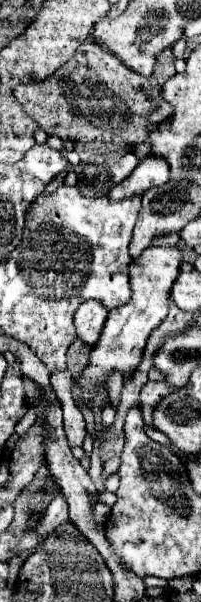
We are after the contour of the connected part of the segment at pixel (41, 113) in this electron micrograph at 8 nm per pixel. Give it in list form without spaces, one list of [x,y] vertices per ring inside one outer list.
[[[89,36],[49,80],[21,86],[17,98],[41,130],[75,142],[75,152],[81,160],[89,160],[97,152],[125,154],[145,140],[149,124],[165,122],[173,116],[173,106],[161,96],[165,80],[175,74],[173,60],[173,48],[165,48],[157,56],[153,74],[143,76]]]

